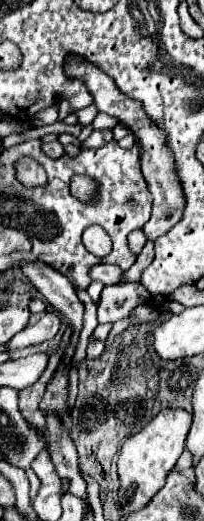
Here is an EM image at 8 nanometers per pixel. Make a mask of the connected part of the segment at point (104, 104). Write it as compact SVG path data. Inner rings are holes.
M69 57L65 63L65 73L71 79L81 79L89 87L91 95L95 97L95 105L99 107L99 111L117 117L127 129L131 129L131 133L139 141L143 177L153 195L153 215L145 223L143 231L149 241L155 241L159 235L165 235L169 229L173 229L175 223L181 221L181 215L185 211L185 195L181 195L181 181L177 179L177 171L173 171L173 151L169 151L169 147L165 147L165 139L163 139L165 135L161 135L161 131L157 131L157 127L153 127L153 121L149 119L149 115L145 115L145 111L141 111L141 105L135 99L129 99L127 95L123 95L117 89L117 85L113 83L113 79L109 79L95 65L85 63L85 59L81 59L81 57L79 59Z

